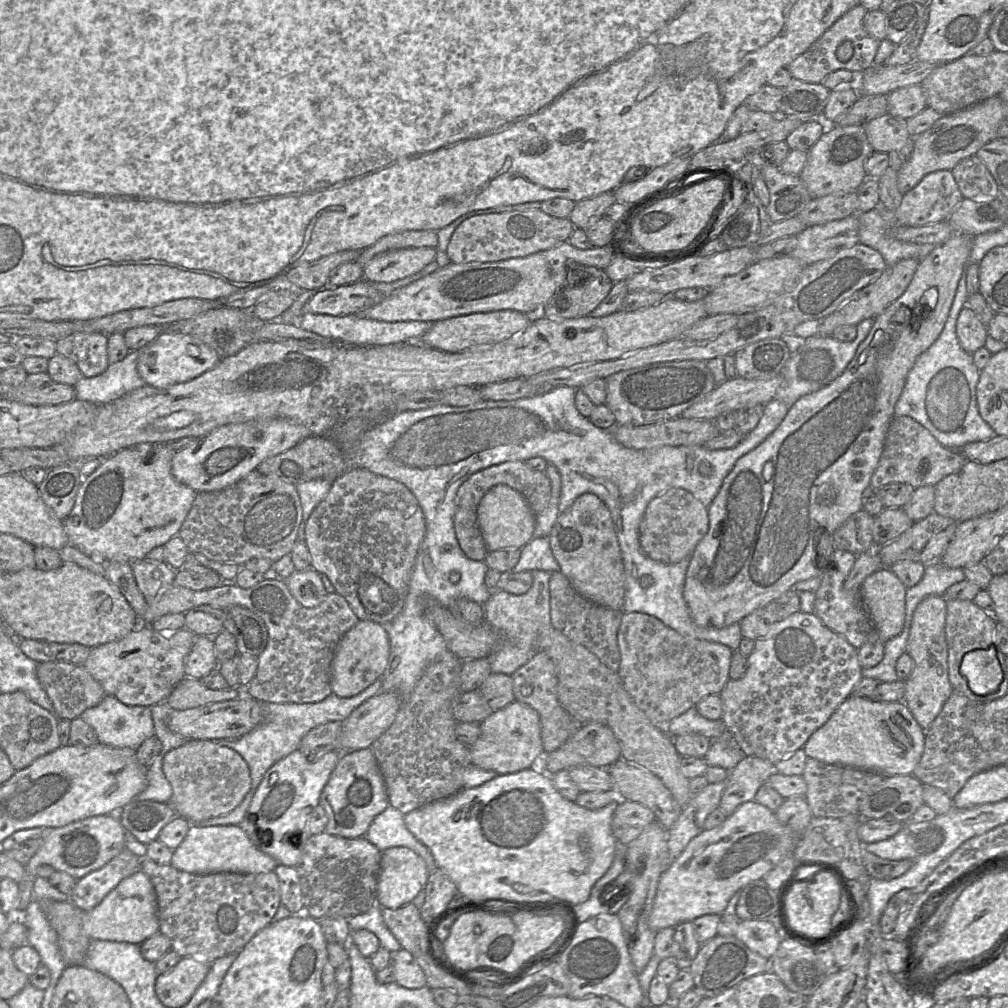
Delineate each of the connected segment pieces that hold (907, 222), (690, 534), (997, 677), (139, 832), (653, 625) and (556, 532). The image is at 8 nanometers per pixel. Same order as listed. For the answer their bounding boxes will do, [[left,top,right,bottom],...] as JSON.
[[892,170,963,227],[639,488,708,564],[960,648,1003,701],[121,799,177,845],[618,613,733,726],[550,493,625,610]]

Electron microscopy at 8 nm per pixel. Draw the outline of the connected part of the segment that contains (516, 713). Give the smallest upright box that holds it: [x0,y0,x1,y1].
[469,701,543,774]

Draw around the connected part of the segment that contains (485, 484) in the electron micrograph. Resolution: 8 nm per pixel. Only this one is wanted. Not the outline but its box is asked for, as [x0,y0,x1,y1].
[454,461,551,561]

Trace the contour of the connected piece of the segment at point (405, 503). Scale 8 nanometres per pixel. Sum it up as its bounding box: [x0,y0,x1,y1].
[305,467,425,625]

